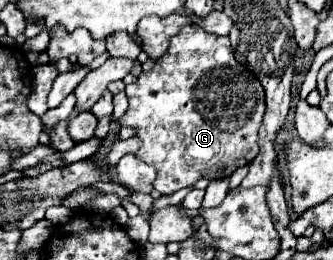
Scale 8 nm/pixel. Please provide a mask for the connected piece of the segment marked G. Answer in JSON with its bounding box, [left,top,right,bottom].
[118,25,264,195]

